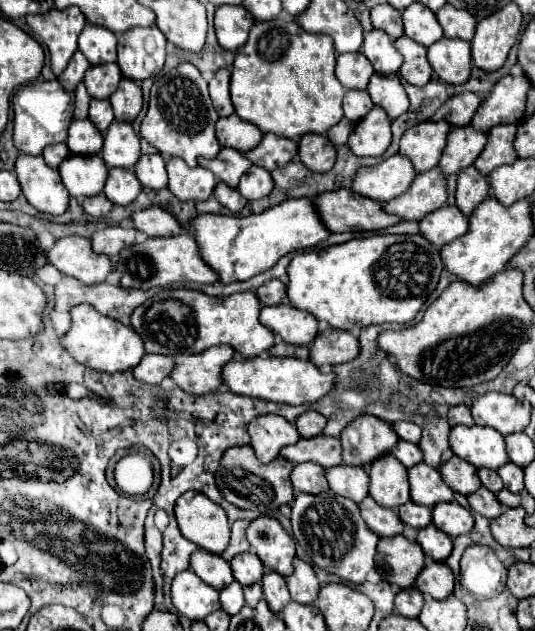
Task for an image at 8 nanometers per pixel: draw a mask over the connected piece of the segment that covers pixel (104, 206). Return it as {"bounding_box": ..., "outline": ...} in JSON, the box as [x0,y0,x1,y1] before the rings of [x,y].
{"bounding_box":[82,194,112,218],"outline":[[[96,194],[96,196],[84,198],[82,208],[84,208],[90,216],[94,216],[94,218],[102,218],[102,216],[108,216],[108,214],[110,214],[112,202],[110,202],[104,194]]]}

